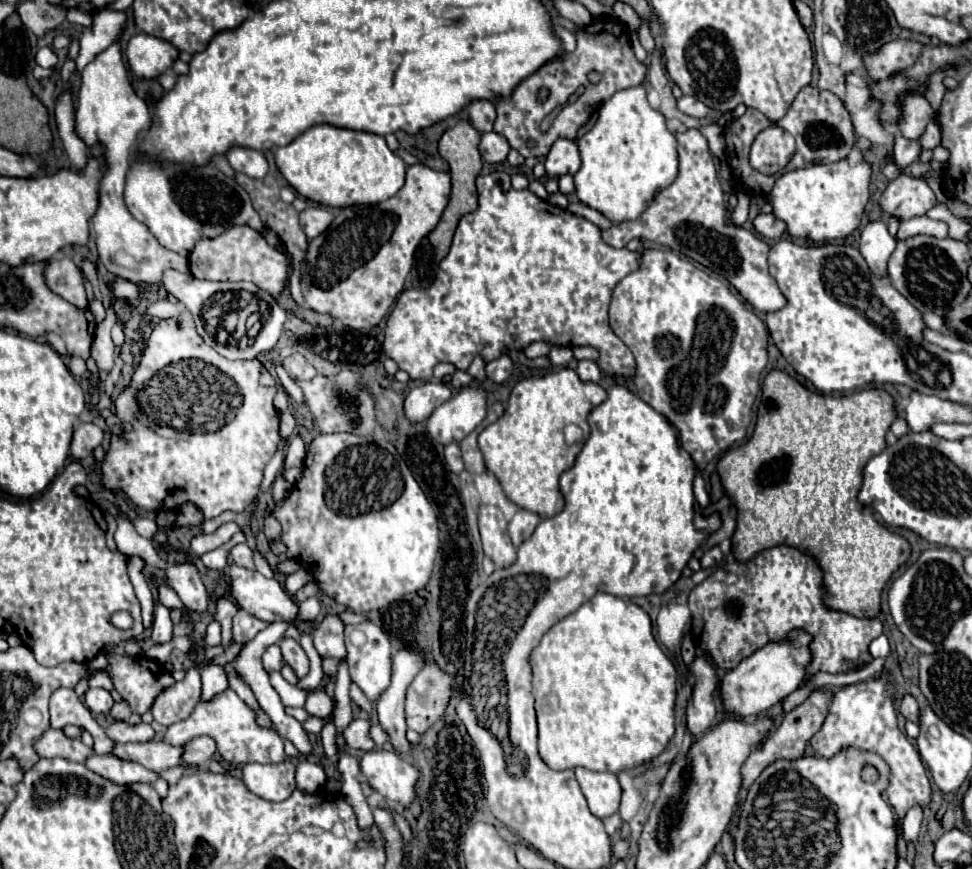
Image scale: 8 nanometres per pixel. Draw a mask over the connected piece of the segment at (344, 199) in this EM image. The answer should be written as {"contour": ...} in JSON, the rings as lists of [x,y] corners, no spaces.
{"contour":[[[316,124],[308,128],[294,142],[278,148],[274,154],[274,160],[282,176],[300,196],[330,208],[346,208],[346,206],[358,206],[358,204],[370,206],[370,204],[388,200],[404,186],[404,174],[406,174],[404,160],[388,148],[384,136],[378,136],[372,132],[358,132],[350,128],[338,128],[332,124]]]}

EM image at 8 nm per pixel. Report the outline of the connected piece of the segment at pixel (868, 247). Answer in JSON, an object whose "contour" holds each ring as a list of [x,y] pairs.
{"contour":[[[870,220],[862,234],[860,234],[860,242],[858,248],[862,252],[862,256],[866,258],[870,270],[876,276],[886,276],[886,262],[890,258],[890,254],[896,248],[896,240],[890,236],[886,224],[882,220]]]}

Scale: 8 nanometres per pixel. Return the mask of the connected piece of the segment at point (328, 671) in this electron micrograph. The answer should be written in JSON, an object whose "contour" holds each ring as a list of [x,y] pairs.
{"contour":[[[324,658],[324,660],[322,660],[324,678],[322,678],[322,682],[320,682],[320,686],[318,686],[316,690],[324,690],[324,688],[326,688],[328,680],[330,680],[332,676],[336,676],[336,672],[338,672],[338,666],[340,666],[340,664],[342,664],[342,660],[340,660],[340,658]]]}

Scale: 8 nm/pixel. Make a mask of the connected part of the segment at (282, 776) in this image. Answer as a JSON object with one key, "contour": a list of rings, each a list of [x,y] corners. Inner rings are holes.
{"contour":[[[292,760],[280,764],[244,764],[242,772],[248,790],[264,800],[282,802],[296,790],[296,766]]]}

